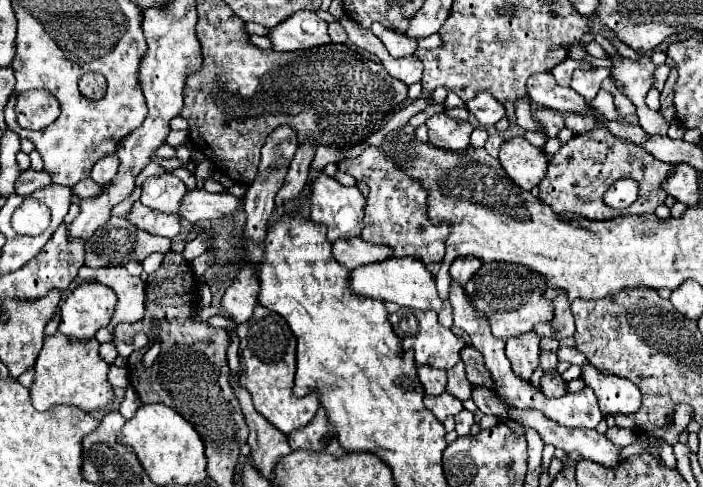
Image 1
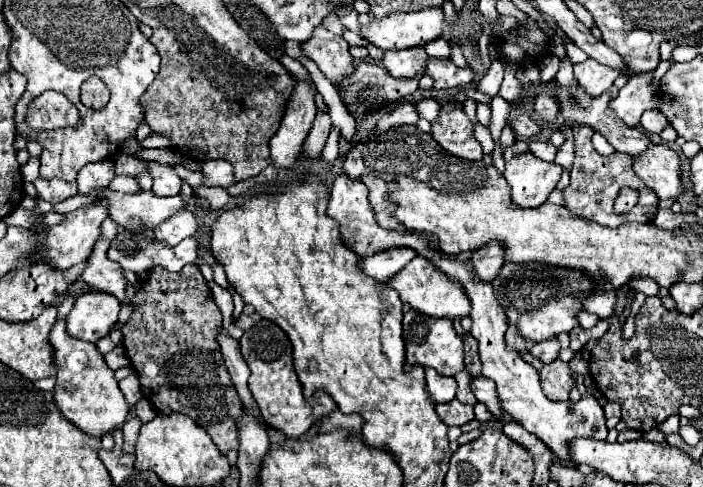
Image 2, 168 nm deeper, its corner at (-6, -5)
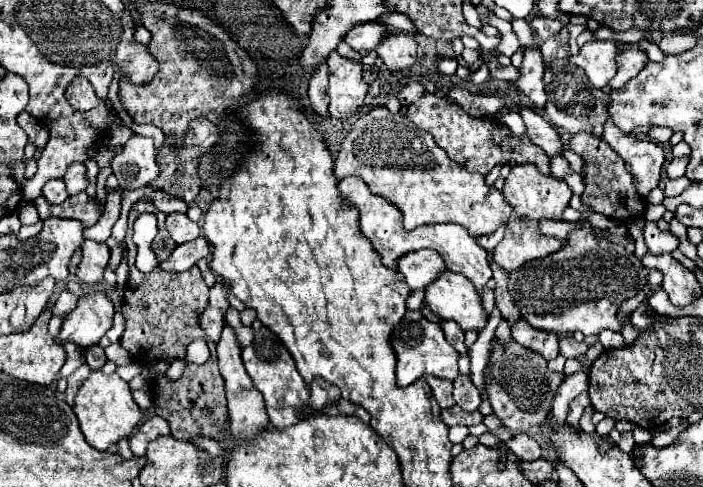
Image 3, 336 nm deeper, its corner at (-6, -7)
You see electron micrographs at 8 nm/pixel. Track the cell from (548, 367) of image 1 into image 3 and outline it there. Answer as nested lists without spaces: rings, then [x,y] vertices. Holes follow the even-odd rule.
[[[520,321],[512,329],[512,337],[516,343],[524,345],[526,349],[532,349],[538,355],[544,355],[546,361],[552,361],[558,357],[558,337],[546,331],[536,331],[534,327],[528,327],[528,323]]]

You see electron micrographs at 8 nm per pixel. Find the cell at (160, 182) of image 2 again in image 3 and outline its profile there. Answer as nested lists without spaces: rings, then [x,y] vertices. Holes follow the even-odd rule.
[[[134,135],[114,157],[112,169],[120,187],[124,189],[136,189],[158,179],[160,169],[156,163],[152,139]]]

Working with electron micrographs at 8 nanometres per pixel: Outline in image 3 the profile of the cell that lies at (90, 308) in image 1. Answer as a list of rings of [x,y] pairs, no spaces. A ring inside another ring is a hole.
[[[92,293],[78,299],[76,309],[64,319],[60,329],[62,341],[72,341],[80,347],[96,345],[112,327],[114,303],[104,293]]]

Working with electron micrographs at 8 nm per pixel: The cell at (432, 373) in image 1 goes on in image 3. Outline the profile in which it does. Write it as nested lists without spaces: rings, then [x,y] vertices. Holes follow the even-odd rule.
[[[426,375],[424,379],[426,379],[426,383],[430,385],[432,395],[436,397],[436,401],[438,401],[438,405],[440,405],[442,409],[448,409],[448,407],[454,405],[454,399],[452,399],[452,381],[436,379],[436,377],[432,377],[432,375]]]

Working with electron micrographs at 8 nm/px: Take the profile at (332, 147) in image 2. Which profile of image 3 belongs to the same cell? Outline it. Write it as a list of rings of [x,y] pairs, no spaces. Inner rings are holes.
[[[336,51],[326,63],[330,69],[330,85],[326,89],[326,95],[330,97],[328,113],[334,119],[348,119],[358,113],[368,93],[368,83],[362,79],[362,65]]]

